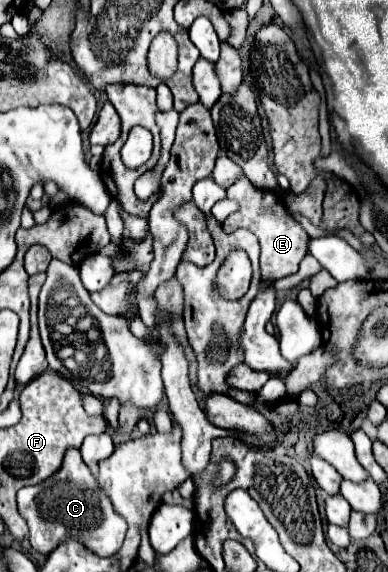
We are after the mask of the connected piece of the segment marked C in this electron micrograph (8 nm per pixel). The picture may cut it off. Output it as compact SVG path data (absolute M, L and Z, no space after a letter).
M75 448L67 450L65 462L61 470L53 474L53 478L47 478L37 486L21 488L17 494L17 504L21 516L29 524L31 546L41 554L49 554L69 536L79 536L83 538L81 542L85 542L97 556L113 556L121 548L127 532L125 520L117 516L109 498L105 498L105 492L99 490L97 480Z

